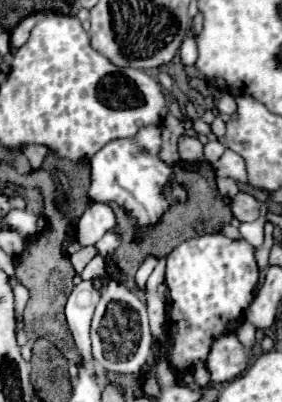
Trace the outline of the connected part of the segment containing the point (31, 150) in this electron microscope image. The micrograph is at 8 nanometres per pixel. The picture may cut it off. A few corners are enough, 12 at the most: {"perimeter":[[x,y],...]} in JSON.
{"perimeter":[[45,145],[23,147],[33,169],[41,167],[47,151]]}

